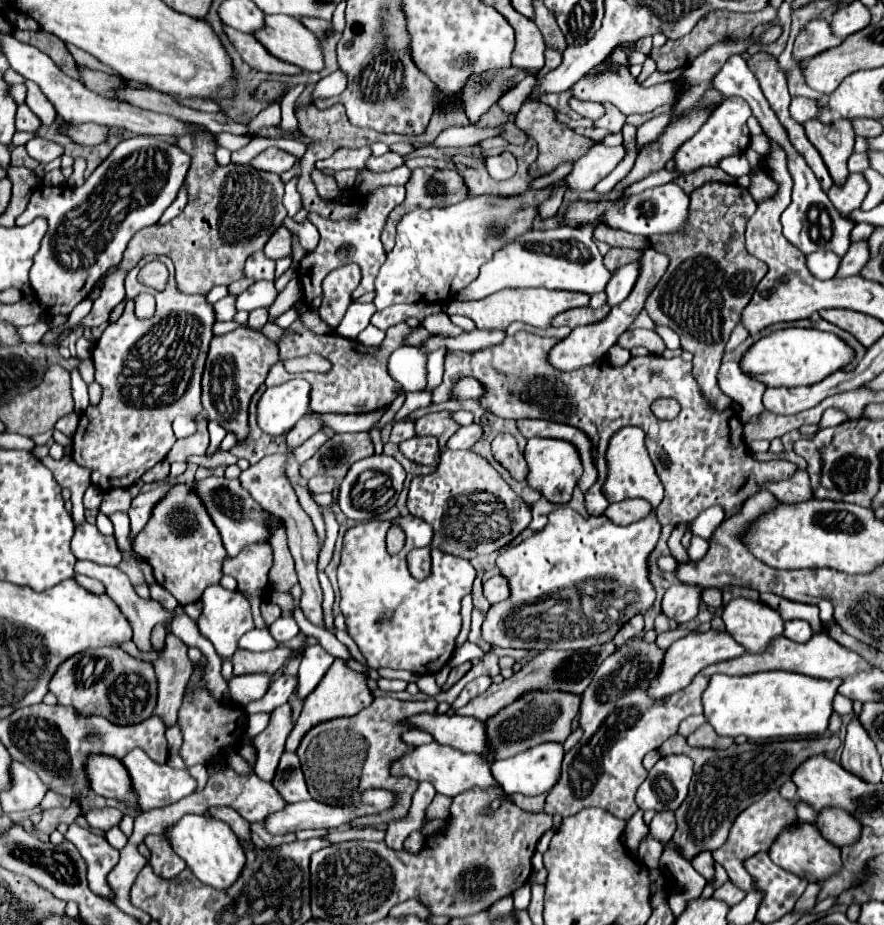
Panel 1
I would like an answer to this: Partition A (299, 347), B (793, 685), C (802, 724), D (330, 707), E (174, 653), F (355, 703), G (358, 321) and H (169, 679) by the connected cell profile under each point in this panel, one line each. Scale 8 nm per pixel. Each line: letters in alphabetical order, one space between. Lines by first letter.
A
B C
D F
E H
G

